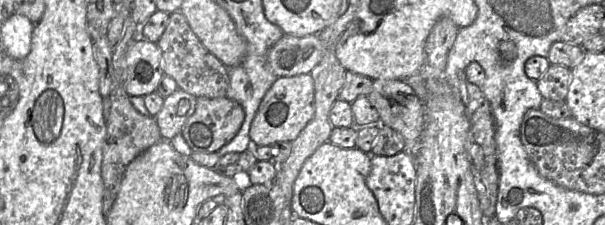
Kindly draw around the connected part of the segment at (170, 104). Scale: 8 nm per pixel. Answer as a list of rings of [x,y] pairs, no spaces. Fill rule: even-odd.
[[[179,88],[164,98],[161,110],[154,117],[162,140],[169,141],[181,134],[185,122],[195,112],[196,100],[196,97]]]

